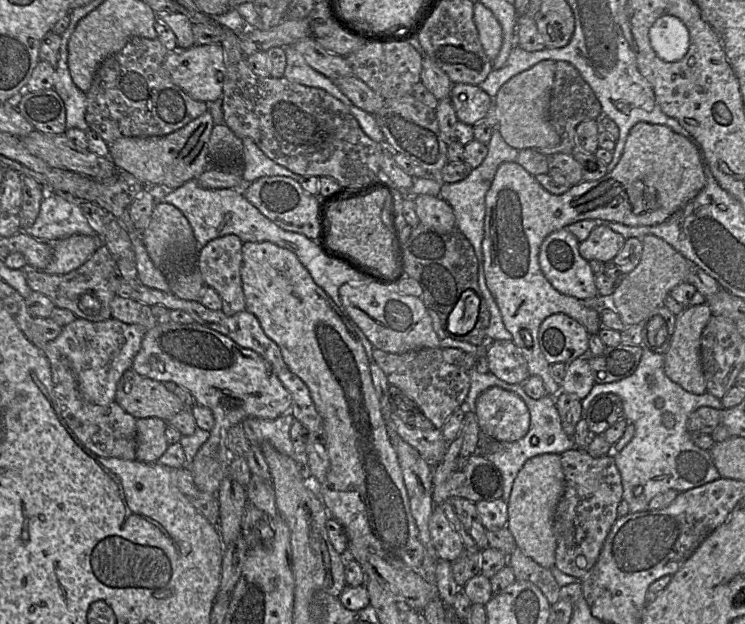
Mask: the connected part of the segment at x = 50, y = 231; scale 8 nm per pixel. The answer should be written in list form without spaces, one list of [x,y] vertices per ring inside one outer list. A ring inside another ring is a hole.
[[[45,193],[35,222],[24,231],[46,242],[55,242],[74,234],[96,235],[81,208],[55,193]]]

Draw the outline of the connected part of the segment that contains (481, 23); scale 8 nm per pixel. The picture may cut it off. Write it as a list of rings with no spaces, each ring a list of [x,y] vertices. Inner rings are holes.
[[[481,1],[474,3],[473,18],[483,50],[493,61],[499,54],[503,43],[502,27],[492,11]]]

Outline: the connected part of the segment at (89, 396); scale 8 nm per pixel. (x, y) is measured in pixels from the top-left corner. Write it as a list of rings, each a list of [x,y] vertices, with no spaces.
[[[76,317],[73,322],[62,327],[61,333],[52,340],[52,344],[60,354],[68,359],[75,372],[79,390],[83,397],[93,404],[107,405],[115,400],[117,383],[123,373],[131,369],[147,331],[139,324],[127,324],[113,317],[98,322]]]

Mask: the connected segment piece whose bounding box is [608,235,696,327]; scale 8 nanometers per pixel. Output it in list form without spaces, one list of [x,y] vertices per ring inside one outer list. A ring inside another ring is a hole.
[[[643,236],[641,242],[642,257],[639,264],[615,286],[608,301],[626,327],[639,324],[652,310],[663,305],[665,297],[677,285],[686,282],[691,267],[696,265],[657,236]]]

